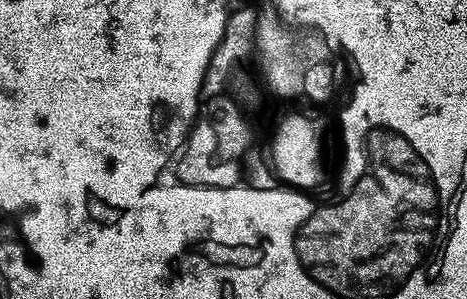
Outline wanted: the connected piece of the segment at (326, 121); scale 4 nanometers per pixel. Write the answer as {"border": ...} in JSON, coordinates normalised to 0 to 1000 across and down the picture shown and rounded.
{"border":[[[638,308],[647,334],[612,334],[604,321],[604,348],[595,361],[612,361],[612,375],[587,375],[587,401],[570,401],[595,455],[548,455],[552,495],[578,495],[578,508],[550,508],[548,535],[578,535],[578,575],[595,575],[604,602],[612,602],[612,645],[627,656],[655,656],[664,669],[672,656],[677,589],[715,589],[715,522],[737,522],[724,508],[724,455],[737,455],[737,415],[724,415],[724,361],[698,348],[698,334],[662,334],[655,308]]]}

